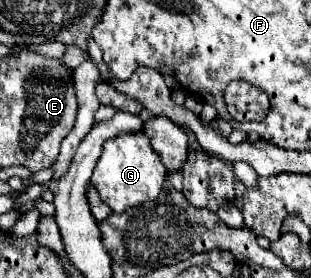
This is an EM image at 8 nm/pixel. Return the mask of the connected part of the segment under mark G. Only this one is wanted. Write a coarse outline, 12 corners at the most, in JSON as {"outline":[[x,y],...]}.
{"outline":[[145,132],[103,144],[91,184],[113,212],[155,200],[165,166]]}

